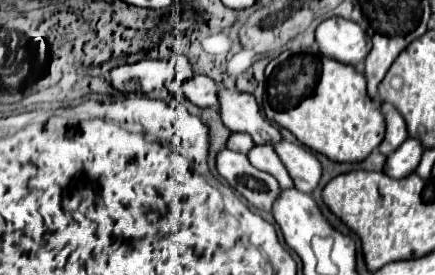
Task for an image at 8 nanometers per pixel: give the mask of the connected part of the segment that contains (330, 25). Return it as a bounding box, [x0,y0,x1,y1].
[315,16,371,66]

